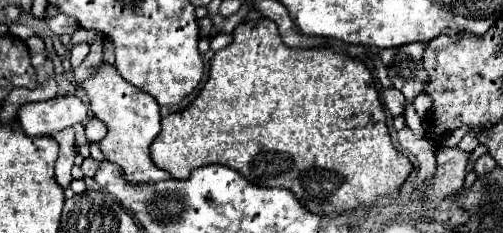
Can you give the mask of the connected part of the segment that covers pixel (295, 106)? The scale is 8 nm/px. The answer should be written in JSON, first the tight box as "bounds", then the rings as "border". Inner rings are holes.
{"bounds":[150,18,412,214],"border":[[[258,18],[252,26],[242,22],[234,28],[232,42],[210,60],[208,80],[198,96],[188,108],[162,118],[162,130],[150,144],[150,158],[178,180],[186,180],[194,168],[224,164],[256,186],[288,188],[312,212],[330,214],[330,206],[336,212],[352,212],[378,198],[396,196],[412,172],[412,162],[392,144],[374,84],[374,74],[358,58],[332,48],[290,48],[280,40],[276,24],[268,18]]]}

